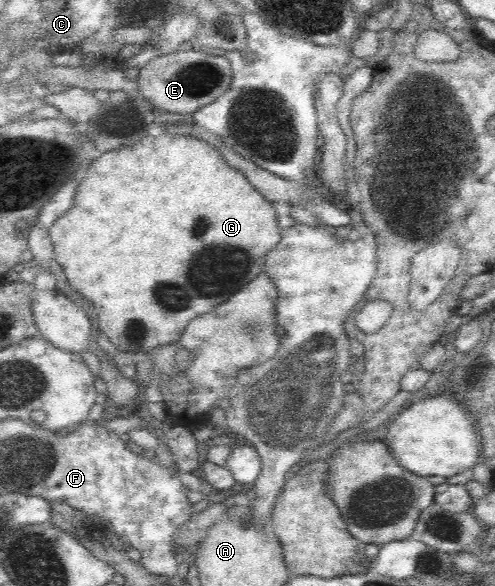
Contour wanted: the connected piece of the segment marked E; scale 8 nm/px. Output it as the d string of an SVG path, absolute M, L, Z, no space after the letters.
M192 47L188 51L158 55L150 59L140 69L137 78L139 93L146 98L156 112L190 113L190 116L203 105L216 101L231 86L233 79L230 63L225 57L208 55Z

